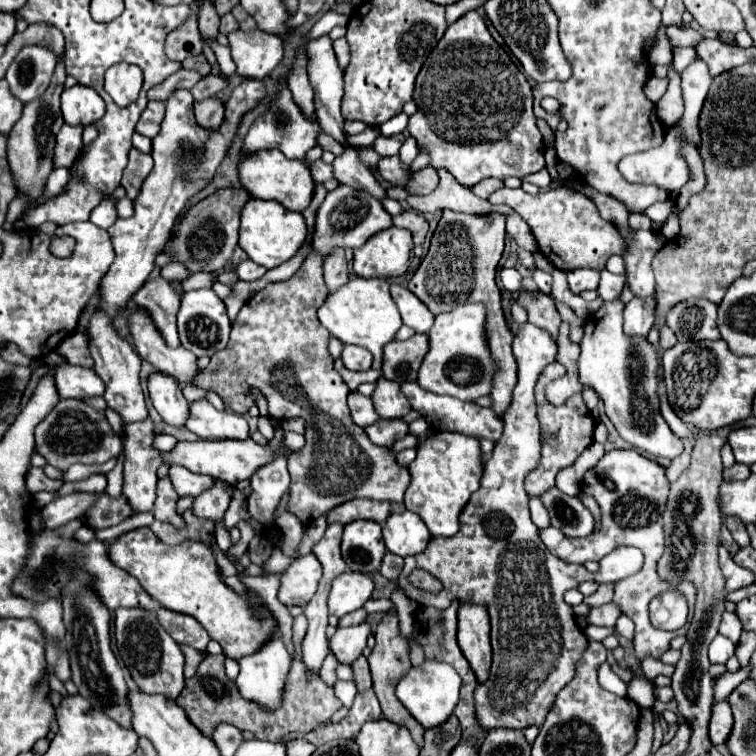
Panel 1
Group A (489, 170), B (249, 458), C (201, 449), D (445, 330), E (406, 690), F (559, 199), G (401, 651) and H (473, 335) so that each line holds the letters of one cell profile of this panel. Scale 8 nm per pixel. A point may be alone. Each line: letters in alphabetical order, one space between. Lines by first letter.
A
B C
D H
E
F
G

